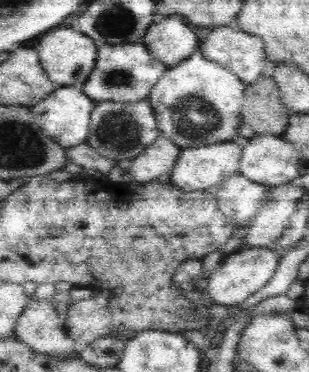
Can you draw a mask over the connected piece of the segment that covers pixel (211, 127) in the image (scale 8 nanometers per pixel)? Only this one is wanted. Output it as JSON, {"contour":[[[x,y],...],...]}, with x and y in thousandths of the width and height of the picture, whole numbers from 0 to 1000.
{"contour":[[[638,129],[599,161],[547,175],[482,250],[479,272],[495,288],[518,368],[553,376],[589,403],[761,371],[783,328],[783,274],[799,228],[728,177],[660,153],[647,129]]]}

